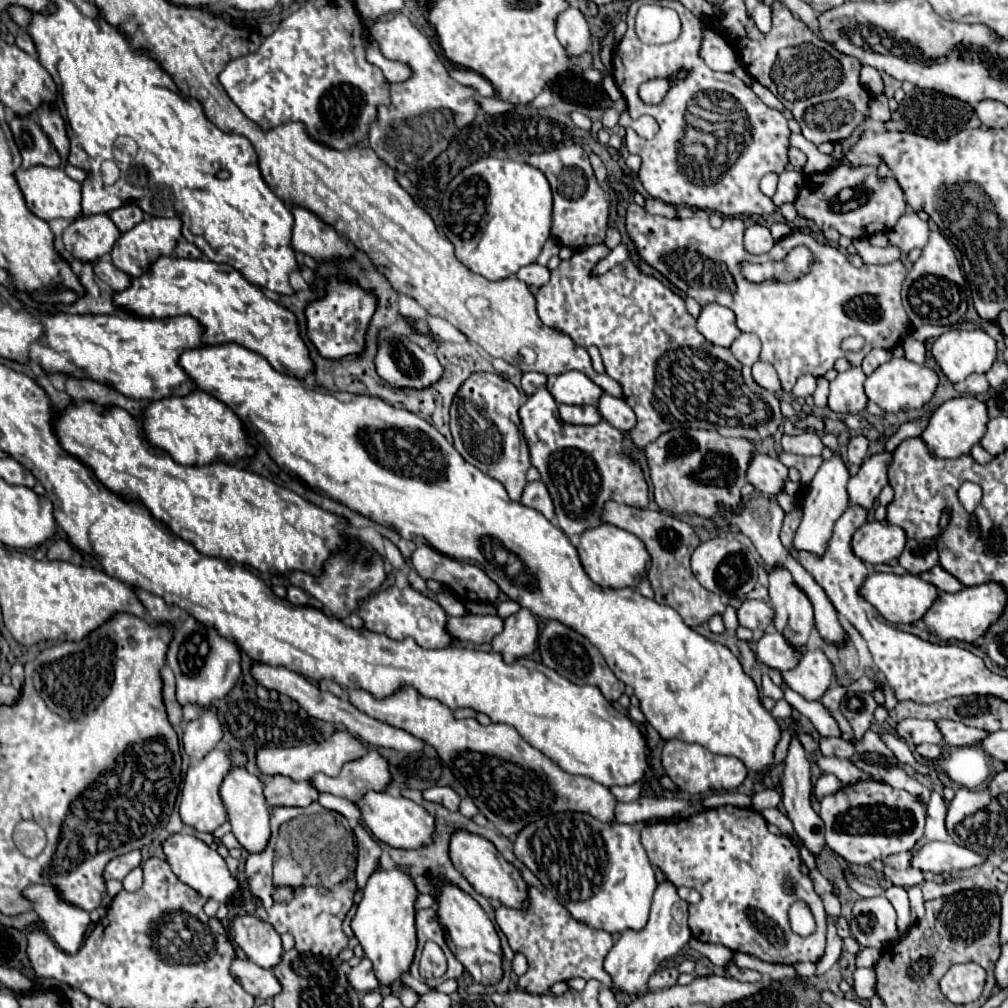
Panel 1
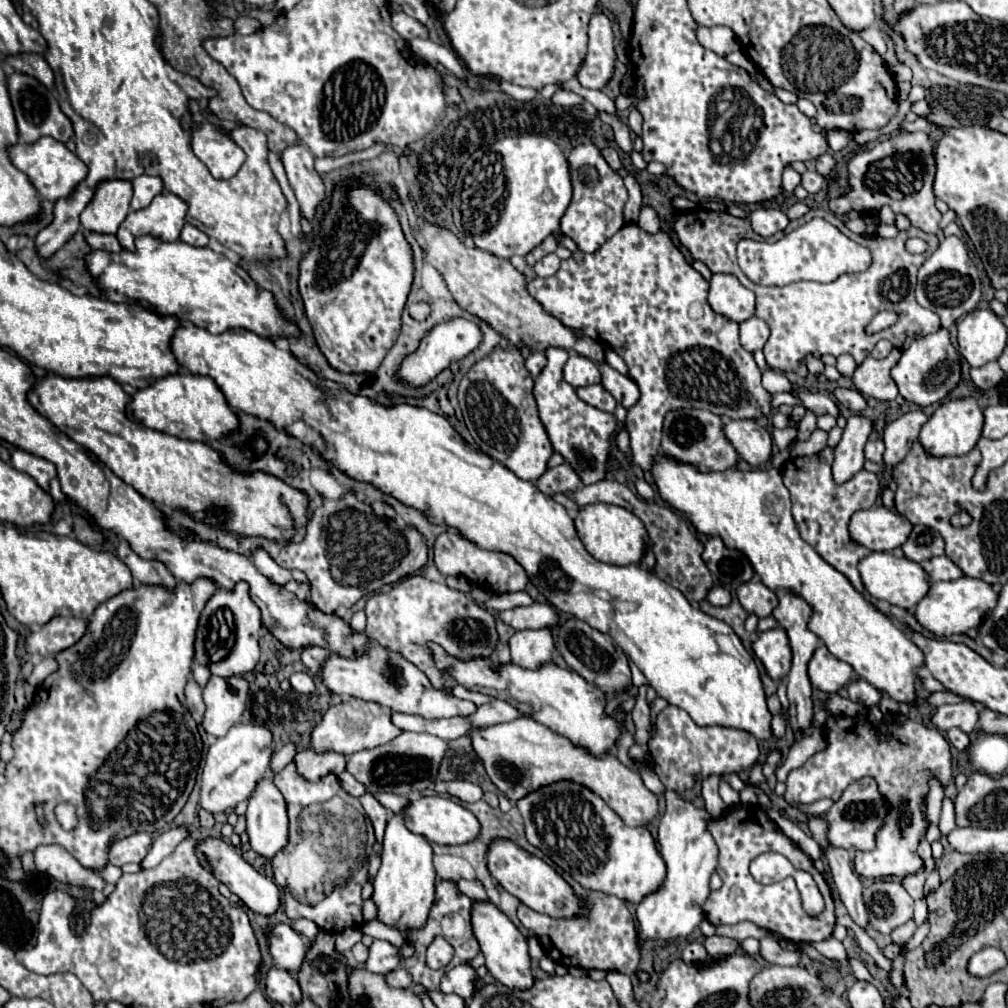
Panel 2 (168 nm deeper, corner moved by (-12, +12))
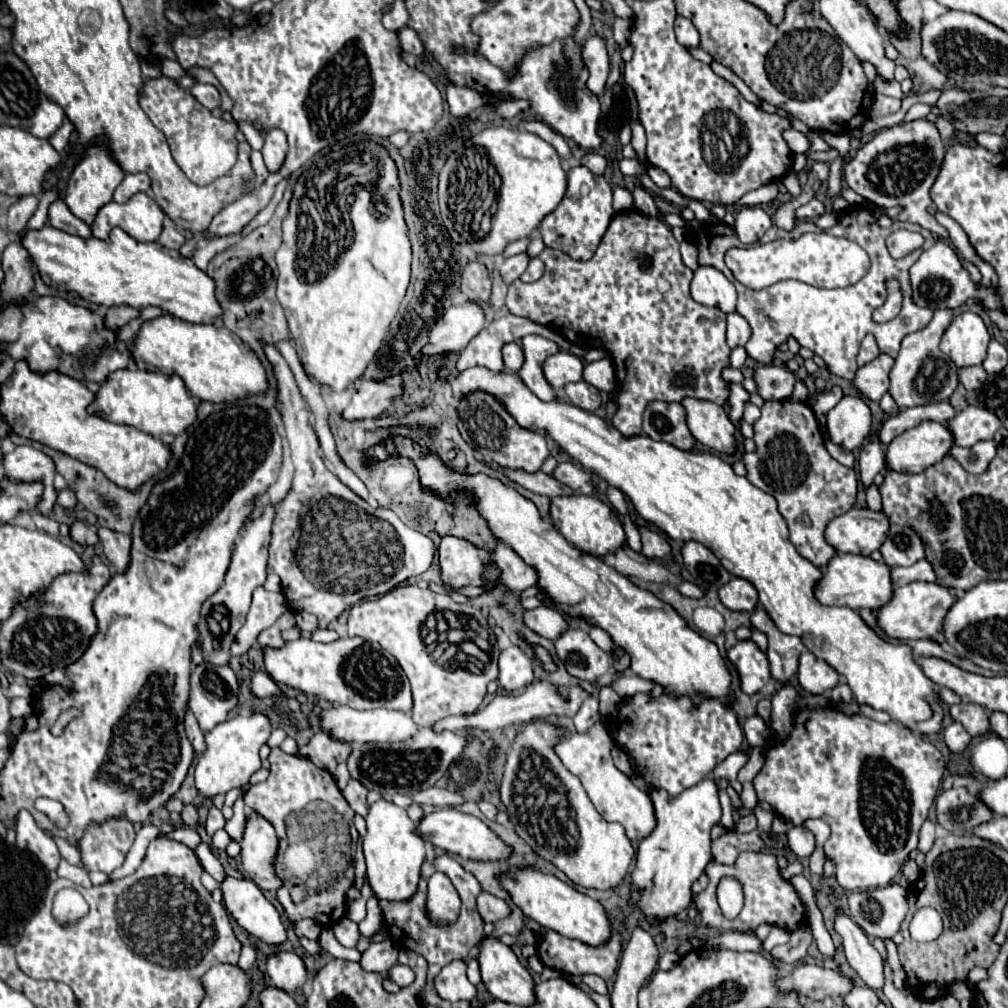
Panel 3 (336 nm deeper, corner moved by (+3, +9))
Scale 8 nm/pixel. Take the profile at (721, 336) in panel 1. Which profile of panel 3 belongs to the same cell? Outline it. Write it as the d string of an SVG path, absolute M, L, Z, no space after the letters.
M699 265L691 281L691 297L701 305L719 307L723 313L733 313L737 291L733 283L715 267Z

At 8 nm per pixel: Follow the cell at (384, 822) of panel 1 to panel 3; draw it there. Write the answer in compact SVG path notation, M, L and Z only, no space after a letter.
M441 809L441 811L435 811L435 813L427 815L419 823L419 833L421 833L421 837L425 841L431 841L435 847L439 847L439 849L443 849L447 853L455 853L455 855L459 855L463 859L471 859L471 861L503 861L513 851L479 817L461 813L457 809Z

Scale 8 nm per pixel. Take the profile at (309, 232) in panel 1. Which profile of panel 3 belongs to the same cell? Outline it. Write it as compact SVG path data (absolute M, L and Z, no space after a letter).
M263 127L263 139L265 139L265 145L261 149L263 153L263 159L265 159L265 165L269 171L277 171L281 167L281 163L285 161L285 153L287 153L287 137L281 129L267 129Z

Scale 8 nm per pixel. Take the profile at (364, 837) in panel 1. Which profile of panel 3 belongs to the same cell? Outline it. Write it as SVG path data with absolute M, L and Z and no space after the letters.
M351 777L347 787L343 789L343 795L345 795L347 803L351 805L351 809L365 817L365 813L367 813L367 803L365 803L367 789L365 789L365 785L361 785L361 781L353 781L353 777Z

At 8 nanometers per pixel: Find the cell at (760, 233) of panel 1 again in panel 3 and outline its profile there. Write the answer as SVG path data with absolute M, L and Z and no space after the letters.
M743 207L737 213L733 227L737 229L737 237L745 245L751 245L757 243L771 225L771 217L761 207Z

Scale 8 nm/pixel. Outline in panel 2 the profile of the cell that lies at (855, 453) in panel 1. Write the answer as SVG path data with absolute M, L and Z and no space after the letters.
M882 440L868 442L866 448L864 448L866 458L872 460L872 462L876 462L876 464L882 464L882 452L884 452L884 444L882 444Z

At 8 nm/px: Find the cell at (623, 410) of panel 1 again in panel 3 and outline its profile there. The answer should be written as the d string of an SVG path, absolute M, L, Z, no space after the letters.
M599 359L585 363L583 379L591 385L595 385L599 391L613 391L617 387L617 375L611 359Z

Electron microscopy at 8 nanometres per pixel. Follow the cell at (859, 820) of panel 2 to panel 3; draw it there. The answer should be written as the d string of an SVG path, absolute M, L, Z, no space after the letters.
M791 827L787 831L787 845L797 857L809 857L815 849L815 837L805 827Z

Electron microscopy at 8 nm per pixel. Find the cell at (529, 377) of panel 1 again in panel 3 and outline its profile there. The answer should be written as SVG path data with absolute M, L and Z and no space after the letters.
M507 343L503 345L503 363L505 363L505 369L517 373L523 365L523 349L519 347L519 343Z

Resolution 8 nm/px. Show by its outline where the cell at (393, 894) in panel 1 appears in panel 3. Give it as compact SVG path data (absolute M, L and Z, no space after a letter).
M377 799L367 811L367 835L363 837L363 853L367 861L367 875L375 897L389 901L409 899L419 881L419 871L425 861L425 841L415 833L417 825L409 819L403 807L387 799Z

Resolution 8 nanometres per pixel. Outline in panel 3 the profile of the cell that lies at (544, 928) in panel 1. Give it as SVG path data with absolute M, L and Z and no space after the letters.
M543 931L543 937L537 945L537 955L541 959L543 965L555 969L555 971L561 971L561 973L567 973L567 975L585 975L585 973L595 973L595 975L601 975L603 979L611 979L617 965L619 965L619 955L621 955L621 935L617 931L613 931L611 939L601 945L601 947L591 947L591 945L585 945L581 941L575 941L575 939L567 939L567 937L561 937L559 933L555 931Z

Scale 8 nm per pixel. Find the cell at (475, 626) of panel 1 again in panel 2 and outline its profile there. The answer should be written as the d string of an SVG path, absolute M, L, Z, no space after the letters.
M532 604L524 608L510 608L500 612L500 620L514 630L524 628L552 628L558 622L558 616L552 606L548 604Z

